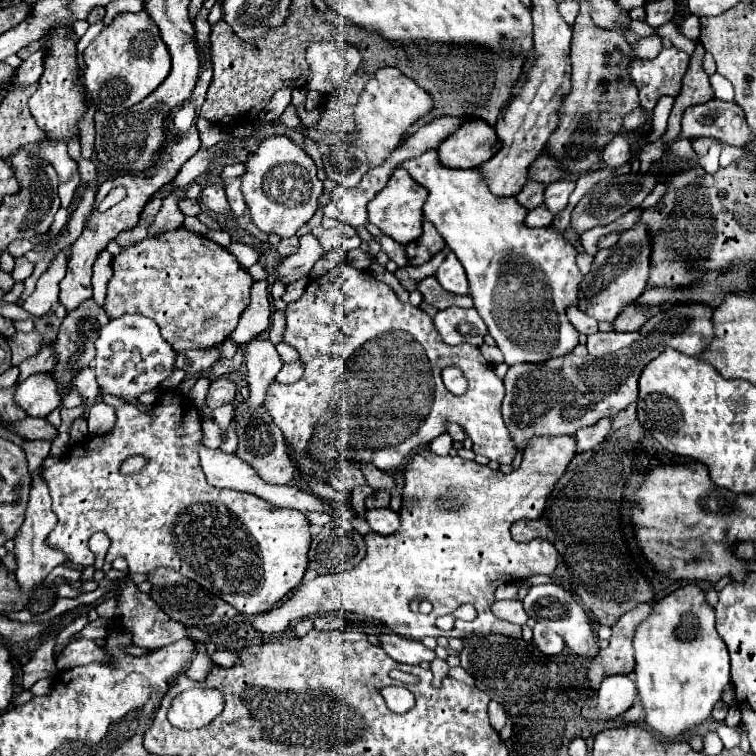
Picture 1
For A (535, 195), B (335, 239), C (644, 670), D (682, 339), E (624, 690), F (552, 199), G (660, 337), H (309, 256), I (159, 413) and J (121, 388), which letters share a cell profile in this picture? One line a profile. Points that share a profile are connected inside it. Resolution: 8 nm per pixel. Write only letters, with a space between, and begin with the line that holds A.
A
B
C
D G
E
F
H
I
J

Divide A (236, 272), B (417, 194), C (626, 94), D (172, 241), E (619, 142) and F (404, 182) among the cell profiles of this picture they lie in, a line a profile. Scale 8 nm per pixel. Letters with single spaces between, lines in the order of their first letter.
A D
B F
C
E

